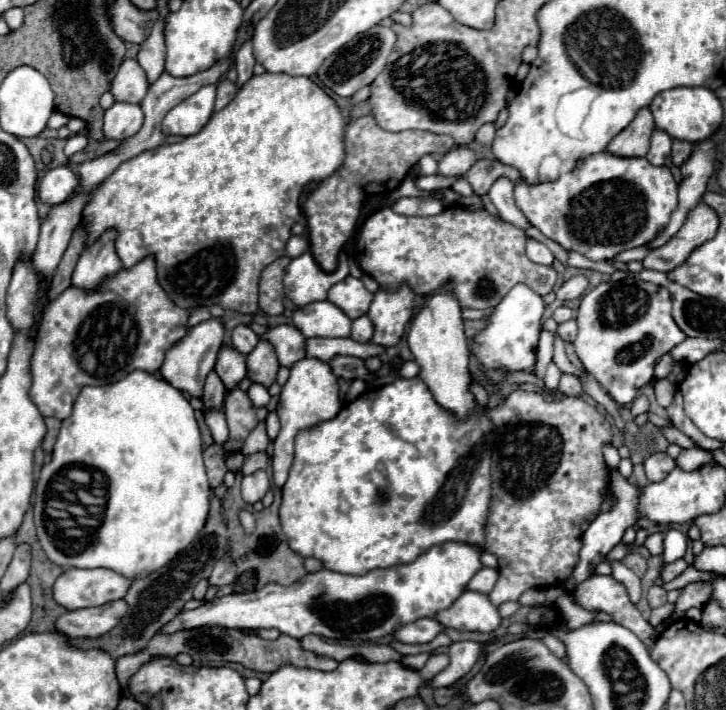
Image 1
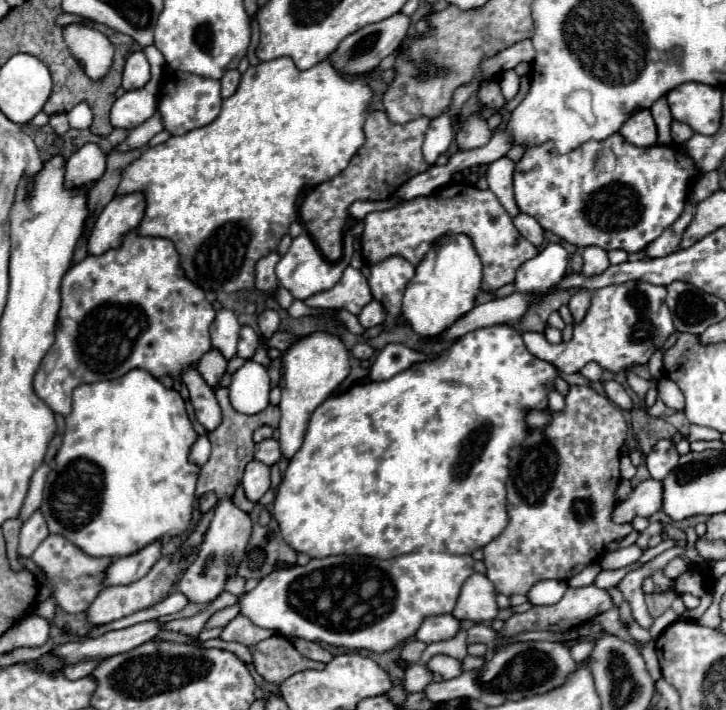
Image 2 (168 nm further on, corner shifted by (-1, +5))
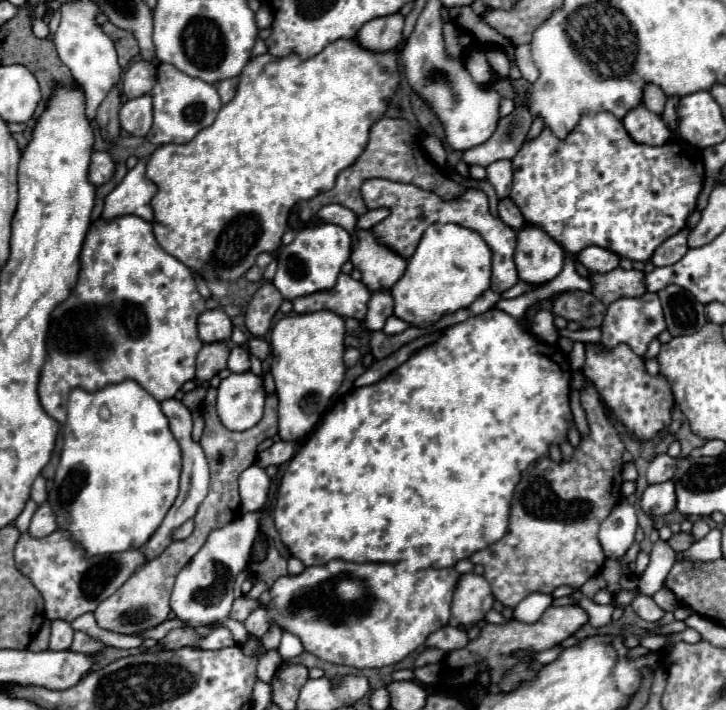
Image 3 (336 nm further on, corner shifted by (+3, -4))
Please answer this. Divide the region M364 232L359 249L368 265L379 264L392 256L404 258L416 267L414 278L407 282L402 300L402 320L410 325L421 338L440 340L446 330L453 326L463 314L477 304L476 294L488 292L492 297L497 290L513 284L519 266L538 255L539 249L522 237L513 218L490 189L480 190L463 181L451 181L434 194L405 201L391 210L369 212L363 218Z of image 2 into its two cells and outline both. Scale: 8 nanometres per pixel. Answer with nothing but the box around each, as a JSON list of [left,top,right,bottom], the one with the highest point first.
[[359,180,539,297],[402,234,482,340]]

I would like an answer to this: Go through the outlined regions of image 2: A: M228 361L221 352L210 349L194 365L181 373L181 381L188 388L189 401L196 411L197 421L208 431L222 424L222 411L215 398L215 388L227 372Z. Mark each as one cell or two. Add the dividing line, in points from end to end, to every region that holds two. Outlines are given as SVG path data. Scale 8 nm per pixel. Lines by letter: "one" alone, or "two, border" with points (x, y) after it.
A: two, border (197, 363), (197, 372), (214, 389)

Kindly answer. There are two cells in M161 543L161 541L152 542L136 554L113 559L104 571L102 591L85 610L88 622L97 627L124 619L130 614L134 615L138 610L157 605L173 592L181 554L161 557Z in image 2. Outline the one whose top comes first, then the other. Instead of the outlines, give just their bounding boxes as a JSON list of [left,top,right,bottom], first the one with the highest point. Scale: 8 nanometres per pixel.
[[103,542,161,587],[85,554,181,627]]

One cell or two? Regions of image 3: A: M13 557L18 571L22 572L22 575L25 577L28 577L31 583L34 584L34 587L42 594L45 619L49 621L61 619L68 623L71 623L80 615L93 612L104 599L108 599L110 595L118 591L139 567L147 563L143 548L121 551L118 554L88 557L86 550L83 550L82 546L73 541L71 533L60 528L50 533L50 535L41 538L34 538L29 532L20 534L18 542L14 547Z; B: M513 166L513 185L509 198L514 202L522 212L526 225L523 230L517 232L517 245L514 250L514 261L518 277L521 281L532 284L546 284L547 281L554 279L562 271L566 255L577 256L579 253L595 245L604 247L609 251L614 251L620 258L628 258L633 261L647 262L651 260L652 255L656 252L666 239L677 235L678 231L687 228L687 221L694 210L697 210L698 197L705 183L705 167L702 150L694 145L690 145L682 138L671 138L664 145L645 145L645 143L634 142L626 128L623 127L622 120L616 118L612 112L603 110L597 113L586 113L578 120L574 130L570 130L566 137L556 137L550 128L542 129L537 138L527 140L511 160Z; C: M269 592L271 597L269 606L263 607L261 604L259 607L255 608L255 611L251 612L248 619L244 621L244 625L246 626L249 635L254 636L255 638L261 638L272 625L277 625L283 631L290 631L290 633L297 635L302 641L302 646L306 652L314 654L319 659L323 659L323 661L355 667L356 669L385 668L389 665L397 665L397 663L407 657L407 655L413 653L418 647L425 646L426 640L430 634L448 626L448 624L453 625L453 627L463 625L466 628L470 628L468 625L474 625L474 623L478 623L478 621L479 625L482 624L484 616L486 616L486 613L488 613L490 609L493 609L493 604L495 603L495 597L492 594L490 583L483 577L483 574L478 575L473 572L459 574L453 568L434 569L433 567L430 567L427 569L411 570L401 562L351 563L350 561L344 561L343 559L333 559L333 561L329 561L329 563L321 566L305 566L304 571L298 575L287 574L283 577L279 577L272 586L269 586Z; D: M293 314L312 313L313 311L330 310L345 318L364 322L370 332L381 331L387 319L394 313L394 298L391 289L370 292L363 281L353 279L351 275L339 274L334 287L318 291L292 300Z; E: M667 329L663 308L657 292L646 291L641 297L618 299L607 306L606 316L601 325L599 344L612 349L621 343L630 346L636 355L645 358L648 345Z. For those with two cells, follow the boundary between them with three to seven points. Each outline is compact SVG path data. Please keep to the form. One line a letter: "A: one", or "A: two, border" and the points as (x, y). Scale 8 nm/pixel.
A: one
B: two, border (527, 222), (533, 222), (545, 230), (566, 254)
C: two, border (460, 574), (451, 597), (449, 623)
D: two, border (372, 292), (367, 302), (367, 310), (363, 321)
E: one

